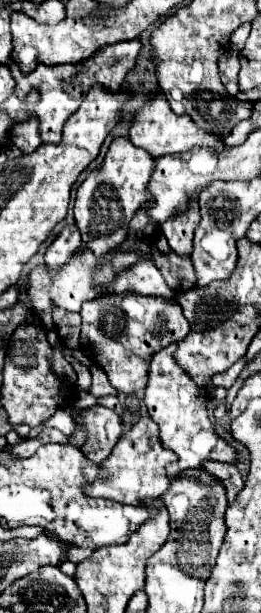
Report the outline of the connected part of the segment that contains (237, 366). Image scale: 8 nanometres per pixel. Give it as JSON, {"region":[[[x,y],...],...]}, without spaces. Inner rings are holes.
{"region":[[[245,356],[242,357],[240,361],[237,361],[228,371],[214,375],[210,379],[210,382],[215,386],[222,386],[226,389],[230,388],[244,368],[245,360]]]}

